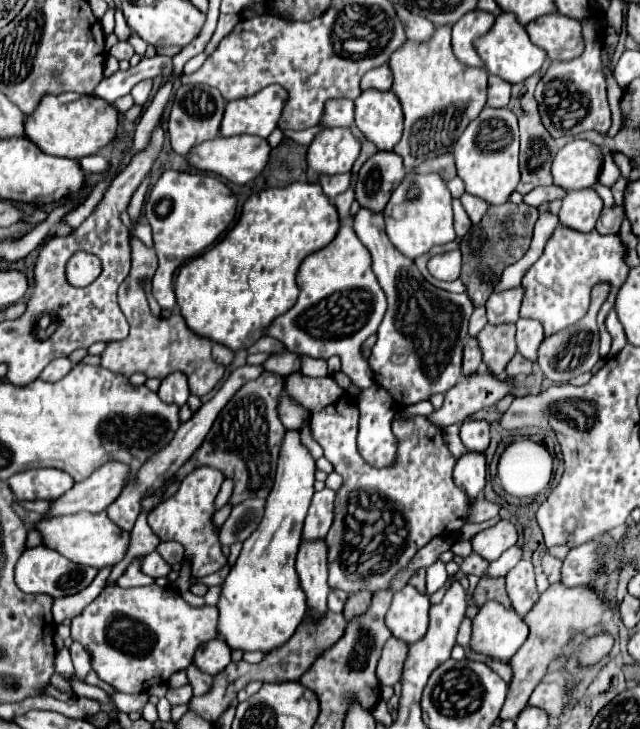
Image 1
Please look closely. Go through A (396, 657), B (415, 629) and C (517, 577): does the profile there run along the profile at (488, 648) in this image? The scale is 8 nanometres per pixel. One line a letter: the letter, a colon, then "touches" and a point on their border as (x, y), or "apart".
A: apart
B: apart
C: touches (517, 612)

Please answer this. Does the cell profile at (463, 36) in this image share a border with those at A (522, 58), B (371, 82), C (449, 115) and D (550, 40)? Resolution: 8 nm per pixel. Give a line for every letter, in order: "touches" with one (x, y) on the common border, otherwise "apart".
A: touches (478, 38)
B: apart
C: touches (457, 57)
D: apart

